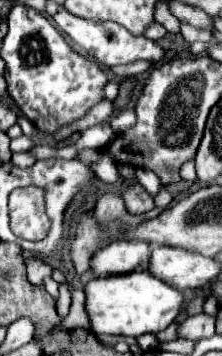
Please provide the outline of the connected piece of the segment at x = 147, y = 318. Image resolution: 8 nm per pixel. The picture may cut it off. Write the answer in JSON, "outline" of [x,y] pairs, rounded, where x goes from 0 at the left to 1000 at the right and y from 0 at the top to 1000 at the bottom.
{"outline":[[[649,758],[541,775],[423,781],[378,803],[387,882],[423,938],[477,944],[640,944],[739,927],[820,871],[820,820],[694,781]]]}

